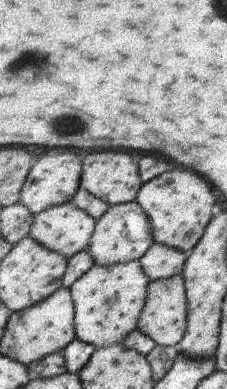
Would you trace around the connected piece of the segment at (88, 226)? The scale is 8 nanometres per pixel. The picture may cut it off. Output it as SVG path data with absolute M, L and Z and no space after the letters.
M69 202L36 214L30 237L69 259L90 248L97 224L87 211Z

